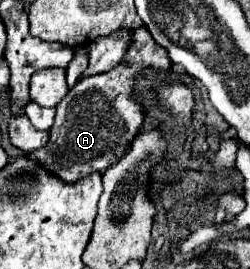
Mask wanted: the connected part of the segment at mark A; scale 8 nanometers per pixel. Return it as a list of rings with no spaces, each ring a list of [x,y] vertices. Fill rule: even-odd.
[[[141,26],[133,30],[129,62],[121,62],[109,72],[81,78],[59,102],[55,124],[49,130],[49,142],[29,156],[67,182],[85,178],[91,172],[107,170],[125,154],[143,124],[141,106],[133,100],[133,78],[149,66],[169,70],[171,60],[167,50],[163,50],[163,46],[159,46]]]

